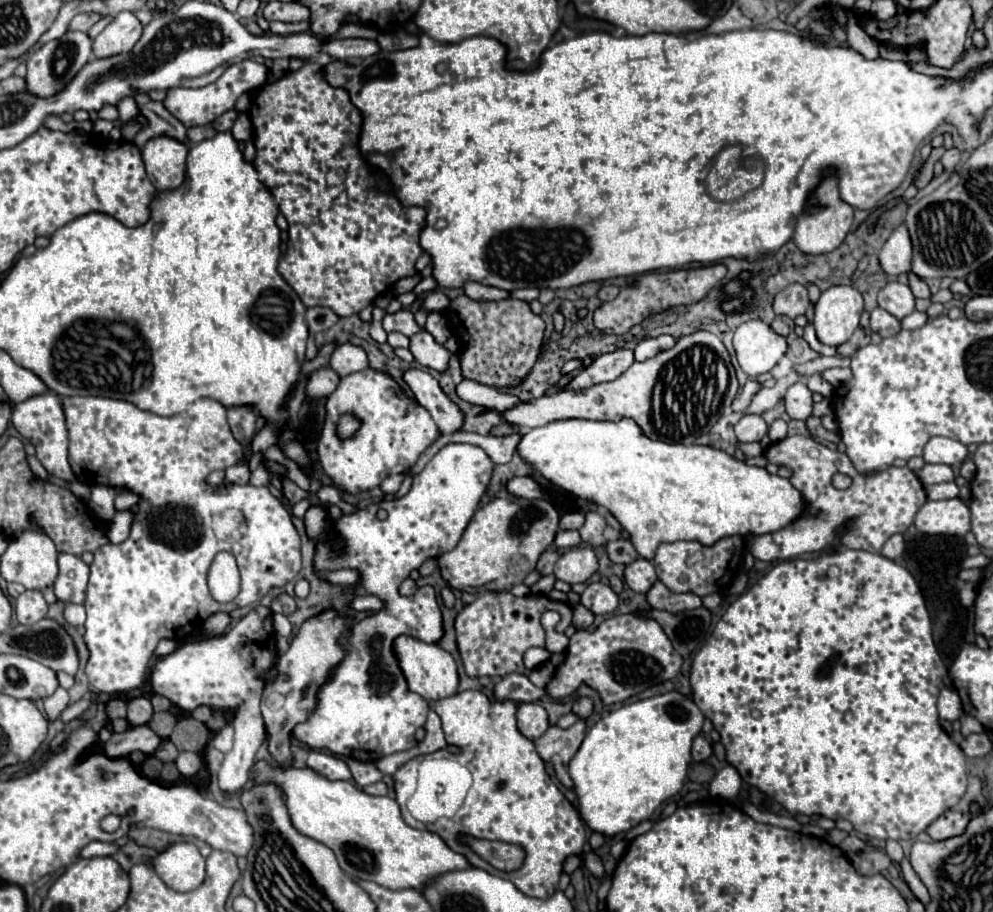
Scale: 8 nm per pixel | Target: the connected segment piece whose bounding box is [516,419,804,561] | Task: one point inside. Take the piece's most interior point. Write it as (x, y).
(659, 492)

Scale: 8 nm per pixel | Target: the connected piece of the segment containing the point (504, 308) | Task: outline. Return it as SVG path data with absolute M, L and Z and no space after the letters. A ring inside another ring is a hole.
M458 295L446 309L448 323L460 325L458 337L466 341L460 353L460 365L464 377L474 379L490 387L508 387L524 379L538 359L538 351L544 337L544 321L530 311L526 301L502 299L502 301L474 301L468 295Z

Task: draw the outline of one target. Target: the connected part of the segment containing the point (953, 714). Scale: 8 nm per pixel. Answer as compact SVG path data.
M944 687L940 691L938 711L940 711L940 719L946 719L946 721L960 719L960 715L962 715L962 703L960 703L960 697L958 697L954 687Z

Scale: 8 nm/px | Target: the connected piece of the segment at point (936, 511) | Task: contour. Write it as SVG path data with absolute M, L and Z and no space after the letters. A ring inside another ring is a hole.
M960 499L926 501L914 525L926 535L956 535L964 537L970 531L970 509Z

